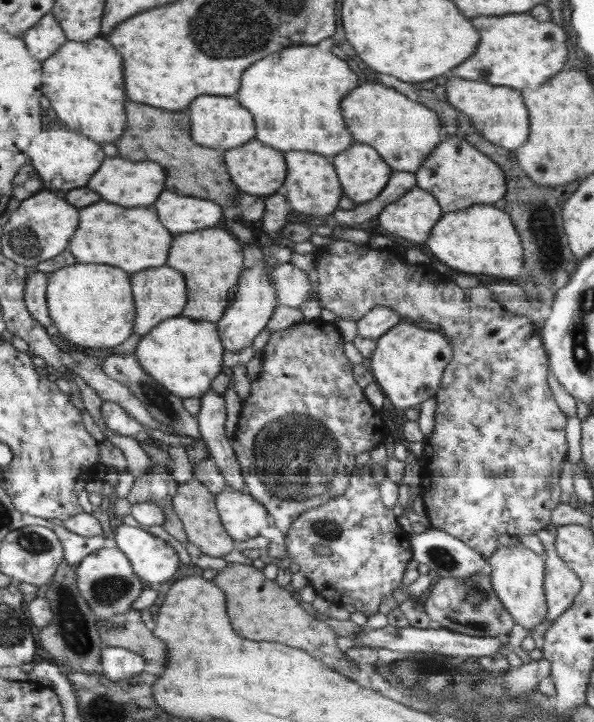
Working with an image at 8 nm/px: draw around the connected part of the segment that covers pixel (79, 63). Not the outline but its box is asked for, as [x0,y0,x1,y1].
[43,36,128,144]

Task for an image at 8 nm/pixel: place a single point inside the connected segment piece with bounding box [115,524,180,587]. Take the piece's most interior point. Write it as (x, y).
(155, 561)

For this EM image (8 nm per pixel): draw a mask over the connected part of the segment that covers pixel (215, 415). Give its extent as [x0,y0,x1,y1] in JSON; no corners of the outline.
[196,389,247,491]

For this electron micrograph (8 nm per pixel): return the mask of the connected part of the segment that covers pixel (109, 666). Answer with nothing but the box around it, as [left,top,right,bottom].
[100,647,148,680]

